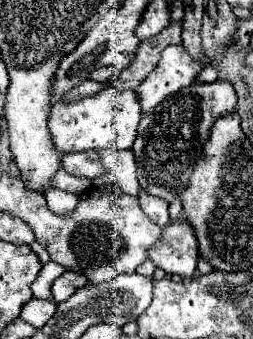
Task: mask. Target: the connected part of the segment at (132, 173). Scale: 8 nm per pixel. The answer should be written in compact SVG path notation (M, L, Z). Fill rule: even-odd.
M102 149L100 151L102 163L106 167L106 171L110 171L118 185L130 193L130 195L138 195L138 179L136 179L136 163L134 163L134 155L130 149Z

